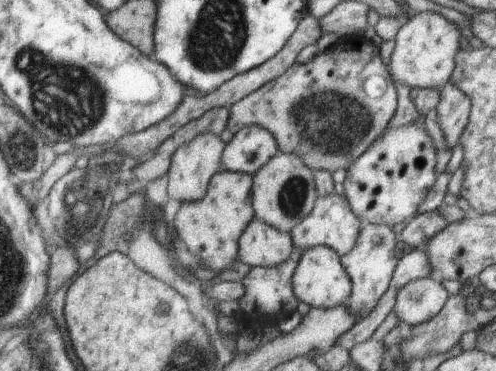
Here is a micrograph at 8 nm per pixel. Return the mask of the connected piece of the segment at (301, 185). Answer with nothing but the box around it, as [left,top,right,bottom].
[255,152,319,233]

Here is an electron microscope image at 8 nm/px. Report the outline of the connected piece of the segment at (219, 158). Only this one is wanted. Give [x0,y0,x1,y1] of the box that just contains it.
[169,132,227,202]

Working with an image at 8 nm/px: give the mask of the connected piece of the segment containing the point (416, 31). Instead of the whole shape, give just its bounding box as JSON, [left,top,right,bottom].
[390,11,460,90]

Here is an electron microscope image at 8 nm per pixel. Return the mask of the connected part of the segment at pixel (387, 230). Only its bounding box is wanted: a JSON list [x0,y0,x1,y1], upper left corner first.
[343,224,398,320]

